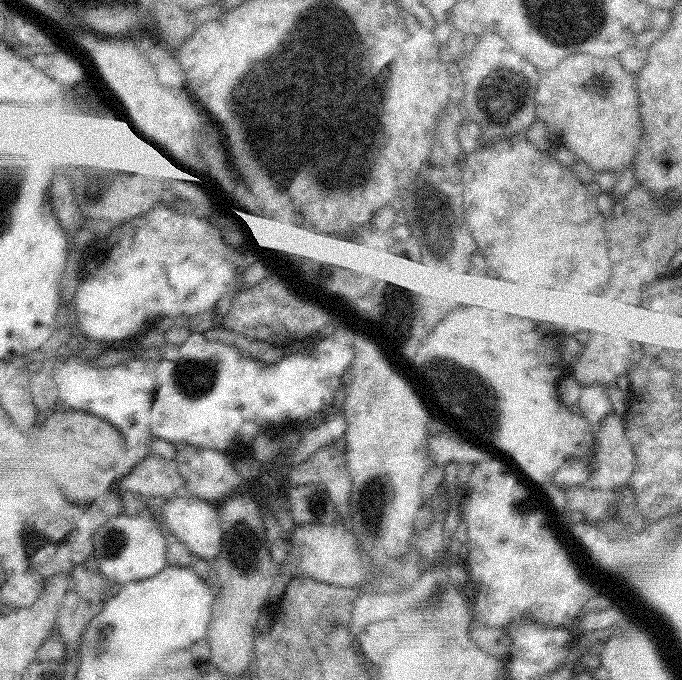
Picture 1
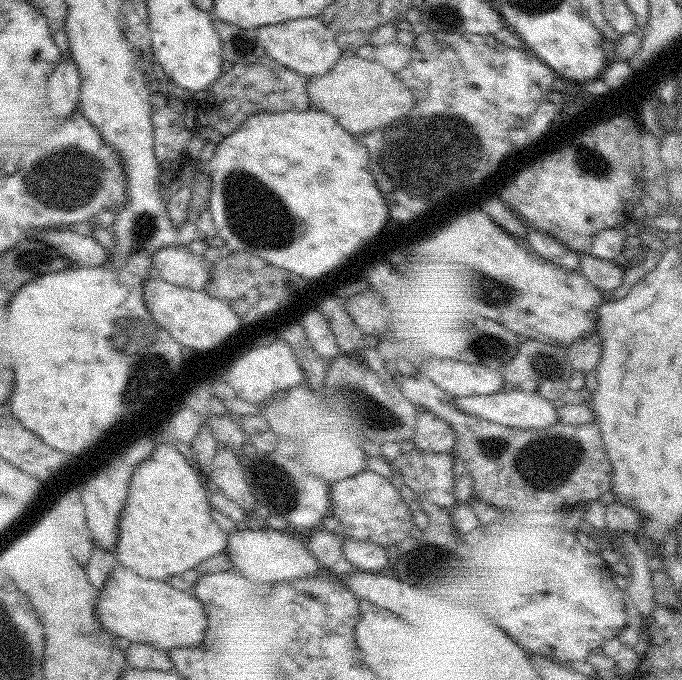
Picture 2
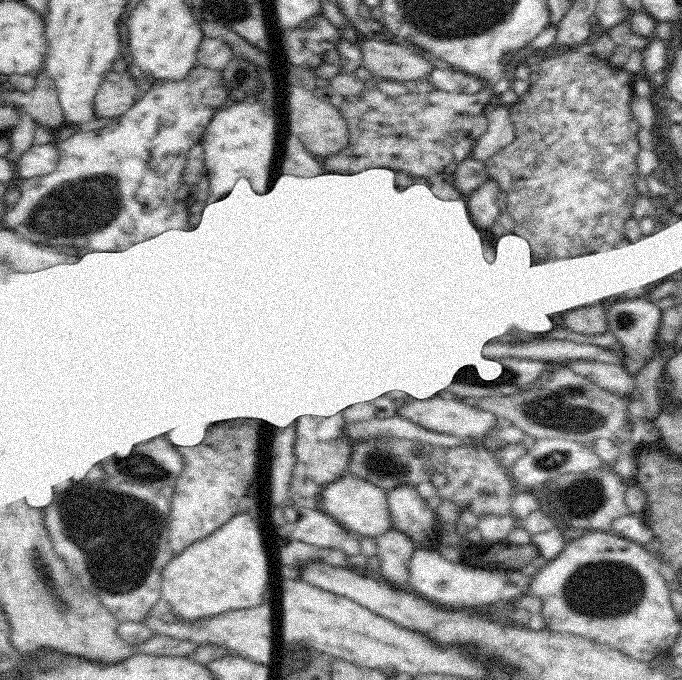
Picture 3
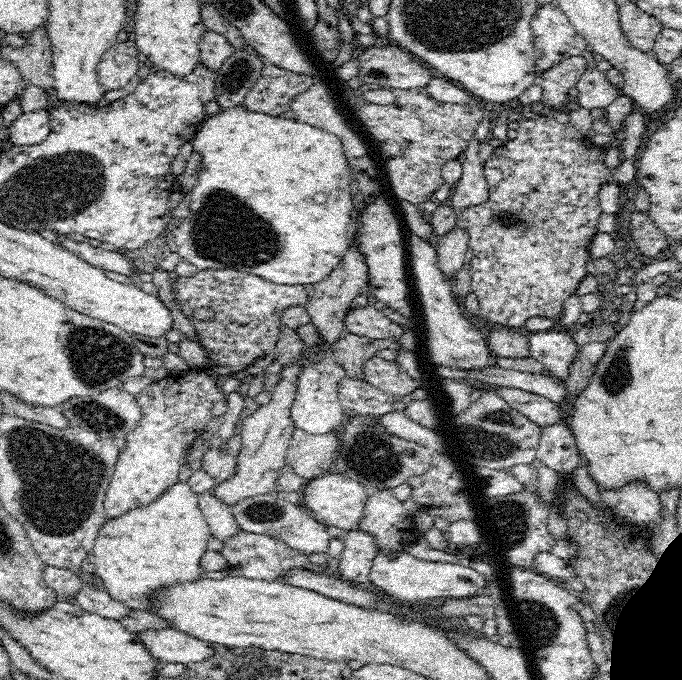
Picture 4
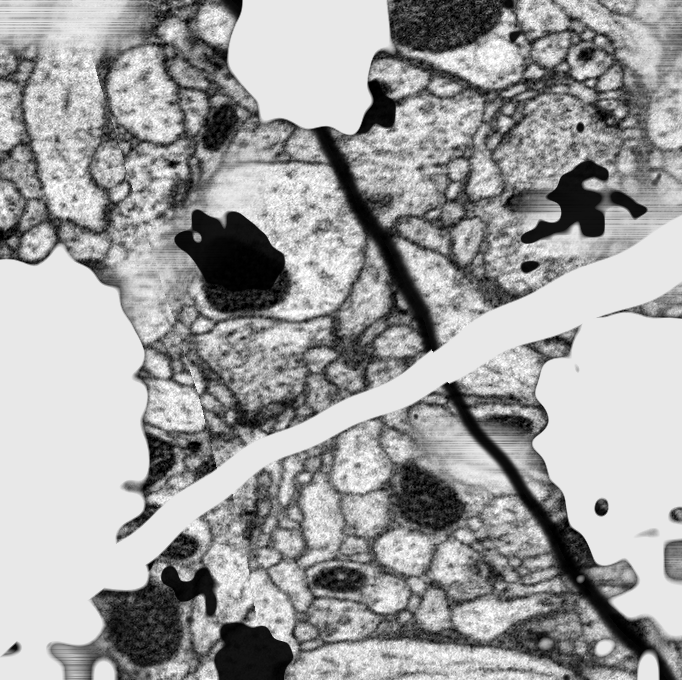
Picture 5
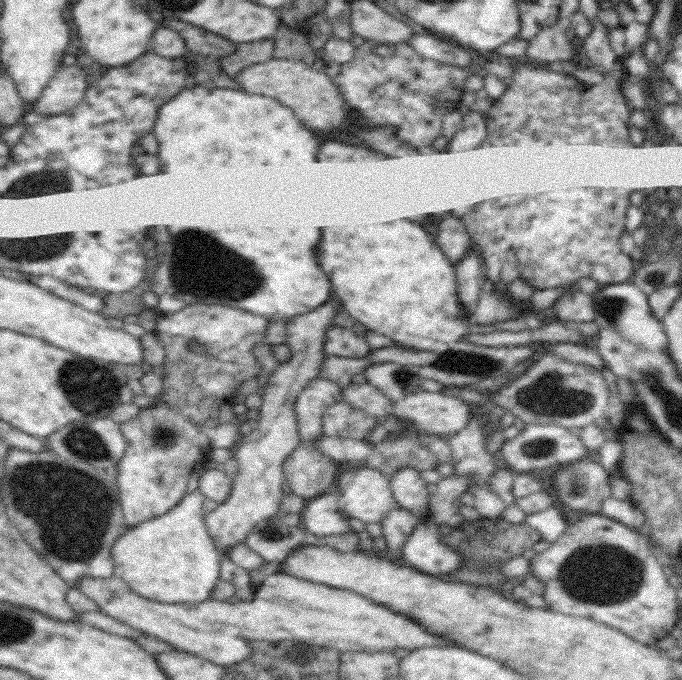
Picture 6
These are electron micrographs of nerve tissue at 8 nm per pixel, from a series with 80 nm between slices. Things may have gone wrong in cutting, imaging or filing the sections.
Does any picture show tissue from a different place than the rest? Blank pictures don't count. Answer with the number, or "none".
1

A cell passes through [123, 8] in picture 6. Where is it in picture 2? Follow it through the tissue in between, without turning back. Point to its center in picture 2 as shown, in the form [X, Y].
[183, 38]

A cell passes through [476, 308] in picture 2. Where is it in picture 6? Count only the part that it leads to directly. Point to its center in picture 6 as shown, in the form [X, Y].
[393, 279]

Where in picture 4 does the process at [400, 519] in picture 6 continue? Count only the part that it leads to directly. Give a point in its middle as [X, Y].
[354, 568]

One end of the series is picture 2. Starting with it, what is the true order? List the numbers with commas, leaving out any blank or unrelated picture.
2, 5, 4, 3, 6

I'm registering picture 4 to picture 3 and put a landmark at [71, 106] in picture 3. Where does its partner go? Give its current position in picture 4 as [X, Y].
[68, 73]

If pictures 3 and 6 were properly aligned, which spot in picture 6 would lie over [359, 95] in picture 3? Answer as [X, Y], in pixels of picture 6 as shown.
[352, 61]

